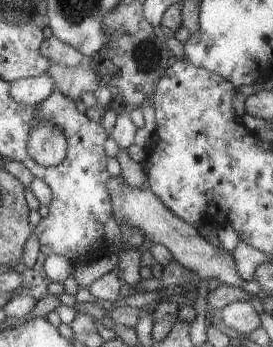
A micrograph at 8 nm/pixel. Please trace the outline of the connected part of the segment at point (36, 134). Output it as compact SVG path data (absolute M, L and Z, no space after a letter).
M37 118L36 121L38 124L28 132L28 153L40 165L57 166L65 158L67 139L52 122Z

